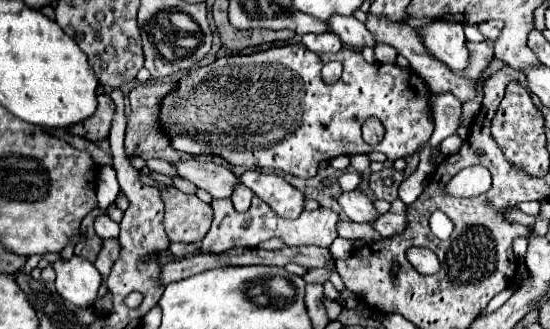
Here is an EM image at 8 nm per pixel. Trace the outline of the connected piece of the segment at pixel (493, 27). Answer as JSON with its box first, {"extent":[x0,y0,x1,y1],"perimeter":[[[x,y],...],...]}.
{"extent":[479,20,503,41],"perimeter":[[[490,20],[479,24],[479,30],[487,40],[495,41],[498,38],[498,32],[503,29],[503,25],[502,21]]]}

